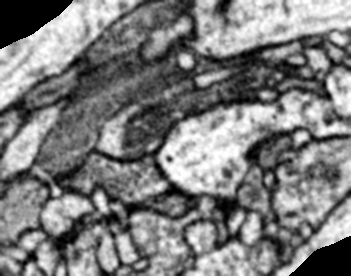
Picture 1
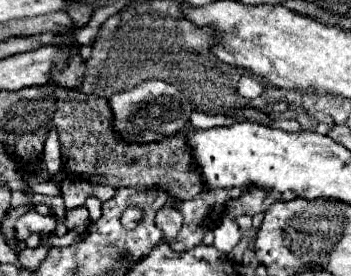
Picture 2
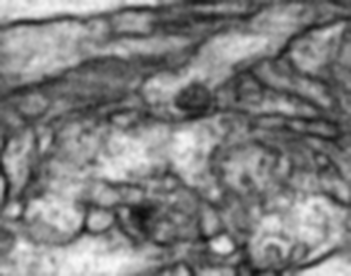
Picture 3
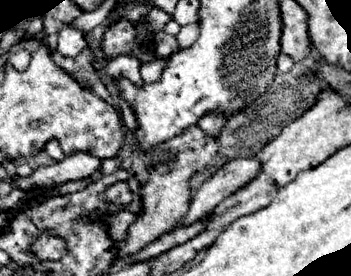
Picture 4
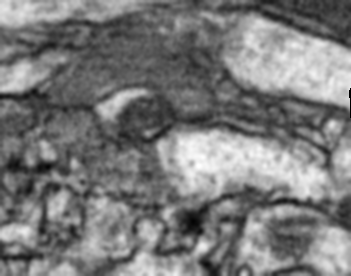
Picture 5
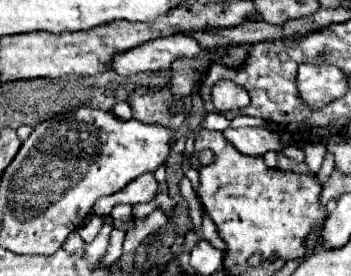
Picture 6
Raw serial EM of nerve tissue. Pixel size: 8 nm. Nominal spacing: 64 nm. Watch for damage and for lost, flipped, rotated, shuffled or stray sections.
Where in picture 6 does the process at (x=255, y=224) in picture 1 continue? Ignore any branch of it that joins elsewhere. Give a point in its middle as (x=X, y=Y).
(x=206, y=260)

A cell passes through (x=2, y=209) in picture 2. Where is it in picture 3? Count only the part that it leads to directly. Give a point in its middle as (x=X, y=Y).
(x=17, y=159)

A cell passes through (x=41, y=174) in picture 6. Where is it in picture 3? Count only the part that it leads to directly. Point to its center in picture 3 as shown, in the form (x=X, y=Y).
(x=92, y=148)

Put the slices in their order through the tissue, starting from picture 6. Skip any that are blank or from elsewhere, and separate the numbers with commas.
6, 4, 3, 1, 5, 2

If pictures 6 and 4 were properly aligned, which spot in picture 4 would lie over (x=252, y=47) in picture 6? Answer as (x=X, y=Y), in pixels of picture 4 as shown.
(x=122, y=248)

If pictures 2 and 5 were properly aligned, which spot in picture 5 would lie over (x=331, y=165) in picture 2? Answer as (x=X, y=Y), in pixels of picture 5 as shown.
(x=311, y=167)

